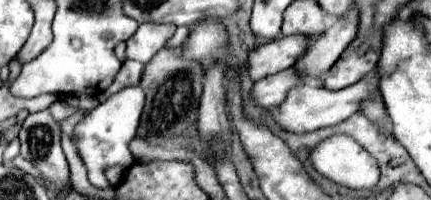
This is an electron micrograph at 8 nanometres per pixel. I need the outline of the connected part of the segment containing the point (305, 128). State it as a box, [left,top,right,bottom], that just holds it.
[271,73,379,135]

